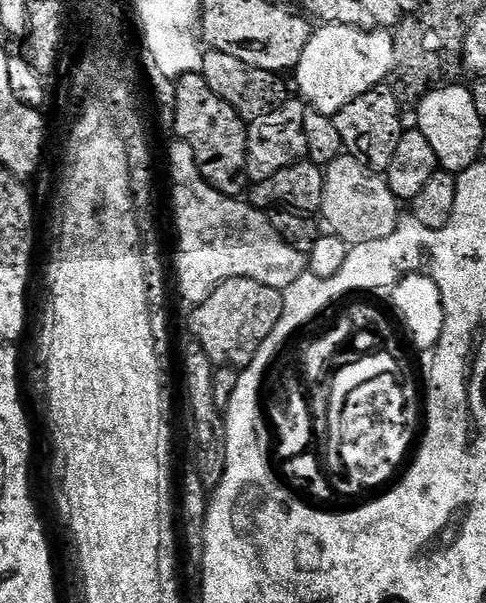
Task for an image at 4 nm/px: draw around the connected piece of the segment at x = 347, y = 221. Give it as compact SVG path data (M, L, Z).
M341 153L323 168L324 192L320 211L328 222L327 230L346 244L355 245L366 241L378 241L388 237L402 218L401 204L390 189L387 178L374 172L353 155Z

